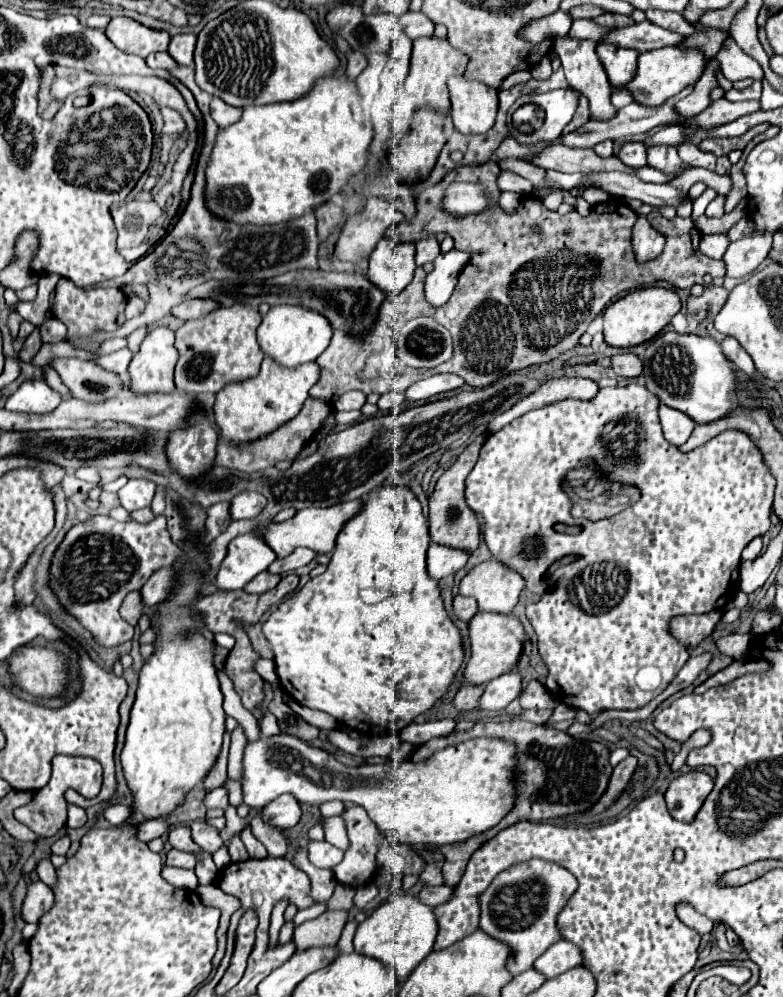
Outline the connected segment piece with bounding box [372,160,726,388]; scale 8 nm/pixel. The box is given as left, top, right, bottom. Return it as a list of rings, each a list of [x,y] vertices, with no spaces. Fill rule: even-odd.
[[[488,160],[486,164],[458,168],[456,172],[450,172],[438,186],[416,192],[418,216],[410,222],[404,220],[404,224],[398,224],[396,228],[390,228],[386,232],[386,238],[394,243],[416,243],[430,235],[436,236],[438,232],[446,232],[454,238],[454,244],[458,250],[464,250],[470,254],[470,260],[466,268],[462,270],[460,280],[450,300],[438,308],[426,302],[424,295],[426,272],[422,267],[418,267],[406,292],[400,292],[398,296],[388,296],[384,300],[380,308],[380,320],[376,322],[376,332],[372,332],[374,336],[396,334],[398,328],[402,328],[408,320],[418,318],[418,316],[432,316],[438,324],[442,324],[452,334],[452,340],[454,340],[454,354],[448,362],[440,364],[440,372],[454,372],[462,376],[466,384],[474,388],[484,388],[508,372],[514,372],[532,364],[550,362],[558,354],[574,348],[580,336],[586,332],[588,324],[606,308],[606,304],[614,296],[622,292],[650,286],[656,280],[666,280],[674,288],[690,288],[695,284],[706,287],[703,281],[704,274],[726,276],[724,260],[714,260],[700,254],[701,233],[690,217],[681,218],[676,215],[672,220],[660,220],[658,210],[652,210],[648,214],[648,222],[666,236],[666,248],[658,258],[640,264],[634,260],[631,246],[632,226],[638,220],[638,214],[630,210],[624,200],[612,198],[608,202],[596,204],[592,206],[588,216],[580,216],[578,212],[560,216],[558,212],[544,208],[542,200],[538,200],[536,196],[522,196],[514,212],[504,212],[500,206],[502,192],[498,188],[498,176],[500,176],[498,162]],[[454,182],[480,184],[486,190],[486,196],[490,198],[490,206],[478,214],[468,214],[468,216],[448,214],[442,208],[442,200],[446,196],[448,184],[454,184]]]

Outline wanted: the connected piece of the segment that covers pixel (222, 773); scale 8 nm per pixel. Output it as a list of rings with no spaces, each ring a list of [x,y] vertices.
[[[230,732],[224,734],[224,744],[222,744],[220,756],[218,756],[216,764],[212,766],[212,772],[208,772],[206,778],[204,778],[204,788],[206,788],[206,790],[212,790],[212,788],[220,786],[220,784],[226,780],[226,756],[228,756],[228,746],[230,746]]]

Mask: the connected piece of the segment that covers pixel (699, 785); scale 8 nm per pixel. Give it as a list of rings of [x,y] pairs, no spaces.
[[[690,770],[674,778],[666,790],[666,804],[676,820],[692,820],[714,788],[714,778],[700,770]]]

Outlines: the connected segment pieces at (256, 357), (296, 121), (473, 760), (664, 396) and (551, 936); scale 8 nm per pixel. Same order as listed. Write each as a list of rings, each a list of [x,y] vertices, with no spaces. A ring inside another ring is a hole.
[[[234,304],[228,308],[218,308],[202,318],[184,322],[184,326],[176,330],[176,348],[180,352],[180,358],[176,364],[176,376],[174,376],[176,388],[182,392],[188,392],[188,394],[206,394],[206,392],[216,394],[228,382],[256,376],[256,372],[264,360],[264,352],[260,350],[260,344],[256,340],[256,328],[260,326],[260,322],[262,322],[262,316],[260,316],[258,308],[252,308],[248,304]]]
[[[332,74],[316,80],[312,90],[298,100],[244,108],[242,118],[220,132],[222,134],[218,136],[206,168],[208,208],[220,218],[240,224],[286,222],[322,204],[324,200],[330,200],[340,192],[350,176],[364,168],[374,136],[372,122],[362,112],[362,96],[356,82],[346,76]]]
[[[276,734],[270,738],[260,736],[258,740],[248,742],[244,748],[244,758],[242,758],[244,804],[262,808],[264,804],[272,802],[282,794],[292,794],[300,804],[306,802],[314,806],[320,806],[328,800],[352,802],[364,806],[368,816],[378,824],[378,828],[384,834],[392,834],[396,842],[410,844],[416,850],[428,850],[430,846],[466,840],[476,832],[484,832],[492,828],[504,818],[504,812],[512,808],[512,800],[514,800],[514,784],[512,784],[512,770],[516,766],[514,754],[516,748],[510,742],[496,738],[476,738],[444,748],[420,764],[386,762],[376,766],[366,764],[360,770],[338,762],[332,752],[312,746],[292,734]]]
[[[662,332],[648,342],[644,354],[644,386],[660,398],[662,404],[676,408],[688,414],[694,422],[712,422],[720,416],[726,416],[734,406],[734,370],[728,358],[722,354],[718,342],[710,336],[694,336],[694,334],[678,334],[678,332]]]
[[[530,860],[516,864],[496,876],[490,888],[480,898],[480,930],[510,948],[508,972],[520,974],[532,968],[536,958],[560,940],[556,916],[576,890],[576,878],[566,870],[546,860]]]

